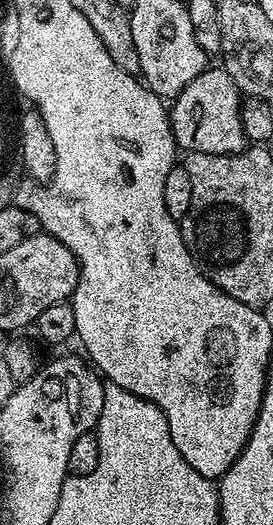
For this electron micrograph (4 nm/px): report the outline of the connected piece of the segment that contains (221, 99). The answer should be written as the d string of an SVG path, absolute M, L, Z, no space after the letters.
M206 66L205 71L199 73L199 77L195 77L195 81L191 81L191 85L187 85L187 89L180 91L168 108L169 124L173 130L173 139L178 148L185 153L198 151L199 153L215 153L216 155L237 155L244 151L247 140L243 131L243 121L241 120L242 102L241 90L235 85L233 78L225 72L224 66Z

